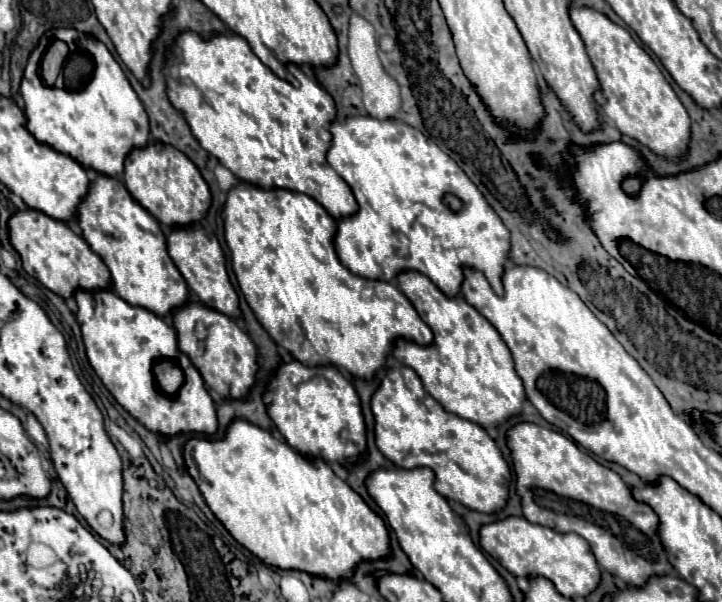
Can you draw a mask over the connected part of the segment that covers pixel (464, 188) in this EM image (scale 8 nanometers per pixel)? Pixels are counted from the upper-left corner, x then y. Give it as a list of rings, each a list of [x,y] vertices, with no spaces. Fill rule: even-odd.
[[[347,116],[329,122],[327,130],[331,134],[327,162],[349,184],[359,206],[355,214],[337,220],[333,246],[343,266],[357,276],[385,282],[391,282],[401,270],[417,270],[447,296],[457,296],[463,282],[461,266],[469,264],[485,274],[497,294],[503,294],[501,274],[509,256],[509,230],[505,230],[501,218],[493,214],[493,208],[485,202],[483,194],[473,186],[467,174],[431,138],[395,117],[379,120],[371,116]],[[445,194],[453,194],[461,200],[457,212],[443,202]]]

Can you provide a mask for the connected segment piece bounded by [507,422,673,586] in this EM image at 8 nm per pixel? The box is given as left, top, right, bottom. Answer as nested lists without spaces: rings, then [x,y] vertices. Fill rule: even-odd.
[[[521,422],[513,426],[511,430],[507,430],[507,448],[511,450],[513,470],[517,476],[515,490],[521,500],[523,516],[529,522],[535,522],[535,524],[545,522],[545,526],[553,526],[553,530],[561,534],[577,532],[581,538],[589,542],[597,564],[627,584],[633,582],[639,586],[641,582],[645,582],[645,578],[653,574],[673,572],[673,568],[667,562],[665,550],[655,534],[657,522],[659,522],[657,514],[649,506],[633,500],[629,486],[621,480],[619,474],[595,462],[587,452],[583,452],[573,440],[565,438],[563,434],[541,428],[531,422]]]

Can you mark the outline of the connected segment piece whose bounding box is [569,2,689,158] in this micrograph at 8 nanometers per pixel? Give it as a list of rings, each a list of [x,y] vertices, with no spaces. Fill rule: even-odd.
[[[571,2],[569,16],[575,30],[581,34],[597,72],[599,90],[593,92],[593,98],[601,106],[603,114],[621,130],[621,134],[639,140],[653,152],[669,158],[681,156],[689,142],[689,116],[653,58],[625,28],[611,22],[605,14]]]

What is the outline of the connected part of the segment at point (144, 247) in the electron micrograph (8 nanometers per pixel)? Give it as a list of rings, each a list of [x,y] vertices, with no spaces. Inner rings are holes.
[[[97,174],[79,202],[75,218],[81,228],[81,236],[101,256],[111,272],[111,290],[125,298],[125,302],[147,308],[157,316],[167,316],[173,306],[181,306],[181,302],[189,298],[185,278],[167,254],[159,222],[129,194],[121,180]]]

